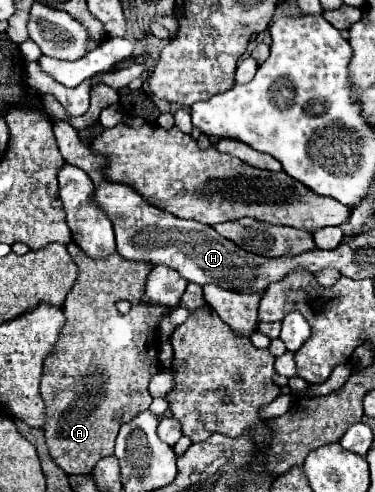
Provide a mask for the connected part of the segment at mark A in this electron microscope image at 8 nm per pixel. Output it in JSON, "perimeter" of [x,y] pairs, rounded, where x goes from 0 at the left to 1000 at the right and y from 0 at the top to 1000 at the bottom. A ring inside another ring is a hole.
{"perimeter":[[[197,492],[181,496],[181,512],[187,512],[192,528],[197,528],[203,541],[208,541],[208,569],[203,569],[192,593],[187,593],[187,598],[176,602],[176,610],[171,610],[165,630],[171,630],[171,642],[176,642],[176,659],[171,659],[171,667],[165,667],[165,675],[160,675],[160,687],[155,687],[155,695],[144,699],[139,715],[133,715],[133,720],[123,724],[123,732],[117,732],[117,756],[112,756],[112,776],[107,776],[107,801],[112,801],[117,821],[123,821],[123,854],[128,854],[128,858],[123,858],[123,866],[117,866],[117,878],[123,878],[123,902],[128,902],[133,927],[144,931],[144,939],[149,939],[181,967],[192,967],[192,963],[245,963],[245,955],[251,955],[251,947],[256,947],[256,939],[261,939],[267,931],[299,927],[299,923],[304,923],[304,898],[309,898],[309,886],[315,886],[315,874],[320,874],[320,862],[304,858],[304,841],[325,837],[325,858],[347,858],[357,846],[368,846],[368,837],[389,833],[389,829],[405,821],[405,805],[400,805],[400,797],[395,797],[395,780],[400,780],[411,756],[432,752],[432,740],[427,740],[427,728],[421,728],[421,711],[427,711],[421,654],[427,654],[427,646],[432,646],[437,638],[453,638],[459,626],[421,626],[421,618],[379,618],[379,610],[373,610],[373,606],[379,606],[379,585],[389,581],[389,561],[400,557],[405,537],[357,537],[357,533],[347,533],[347,528],[315,520],[309,512],[293,516],[293,520],[283,520],[283,524],[251,528],[251,524],[229,520]],[[315,610],[341,610],[341,614],[352,618],[352,622],[347,622],[347,634],[320,638],[315,626],[309,626],[309,614],[315,614]]]}

